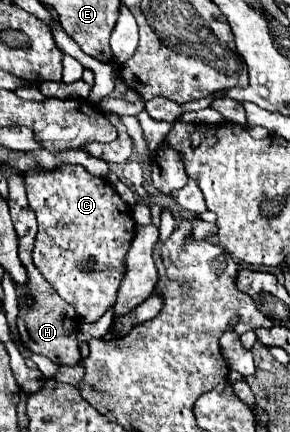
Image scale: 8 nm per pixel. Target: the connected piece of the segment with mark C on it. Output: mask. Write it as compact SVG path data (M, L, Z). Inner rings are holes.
M59 164L55 170L45 172L29 170L23 174L23 182L29 206L39 222L39 232L33 248L35 266L45 276L45 280L51 282L55 292L77 310L83 322L97 322L113 306L119 284L127 272L125 256L135 234L133 208L123 202L109 180L89 174L79 164Z

